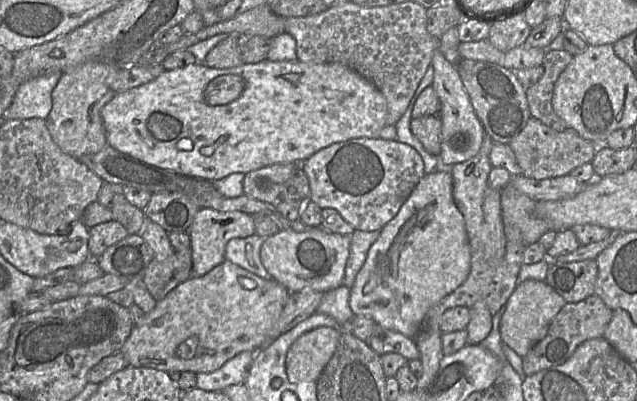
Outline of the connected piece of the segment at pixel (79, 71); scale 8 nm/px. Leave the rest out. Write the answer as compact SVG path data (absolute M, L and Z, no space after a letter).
M95 61L85 62L63 73L53 89L52 109L45 121L53 140L65 153L80 158L99 152L107 144L101 109L116 95L106 83L114 69L119 68Z

